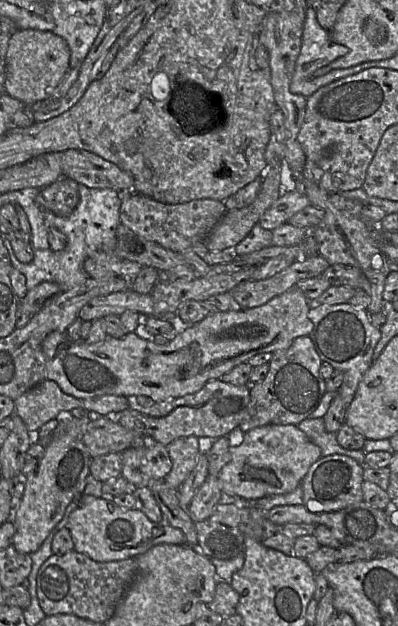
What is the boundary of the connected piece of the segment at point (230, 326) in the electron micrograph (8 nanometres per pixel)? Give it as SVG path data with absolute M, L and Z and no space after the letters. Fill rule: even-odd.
M295 285L261 306L239 311L216 311L194 325L181 326L176 337L167 345L154 343L142 330L128 333L122 338L108 336L104 341L94 344L88 344L85 340L71 341L66 331L54 331L42 343L46 359L46 380L54 381L65 394L77 399L102 395L141 395L150 397L154 402L172 400L198 392L209 381L221 379L234 367L248 362L259 353L286 350L294 339L309 336L313 330L313 323L308 317L309 309L309 300Z

